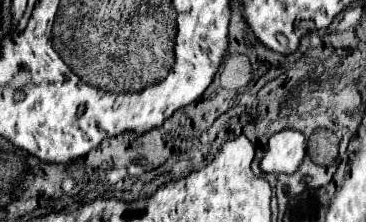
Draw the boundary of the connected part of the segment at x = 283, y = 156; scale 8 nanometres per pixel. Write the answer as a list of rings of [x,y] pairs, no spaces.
[[[284,129],[270,137],[264,159],[264,173],[294,173],[306,155],[306,137],[296,129]]]

